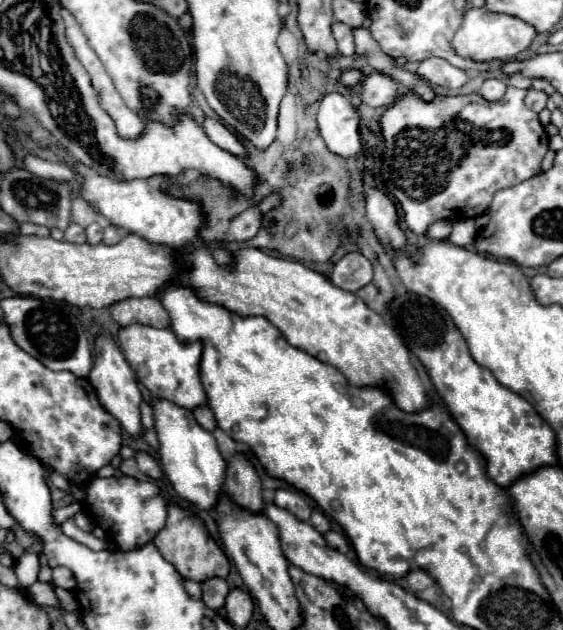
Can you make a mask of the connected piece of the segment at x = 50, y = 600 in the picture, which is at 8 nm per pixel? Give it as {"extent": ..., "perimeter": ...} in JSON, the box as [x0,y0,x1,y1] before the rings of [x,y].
{"extent":[28,581,60,607],"perimeter":[[[36,581],[32,587],[28,587],[28,593],[30,593],[32,601],[40,607],[58,607],[60,605],[60,601],[54,593],[54,585],[50,585],[50,583]]]}

